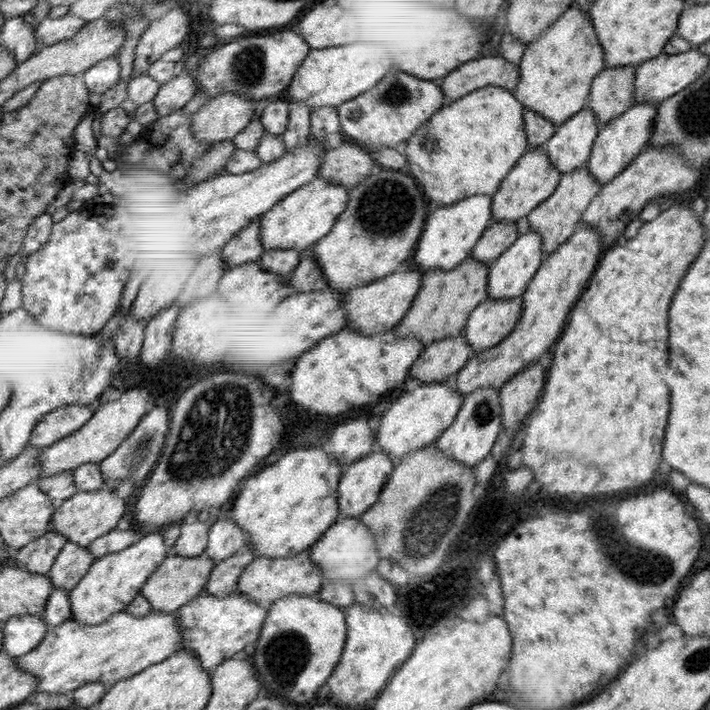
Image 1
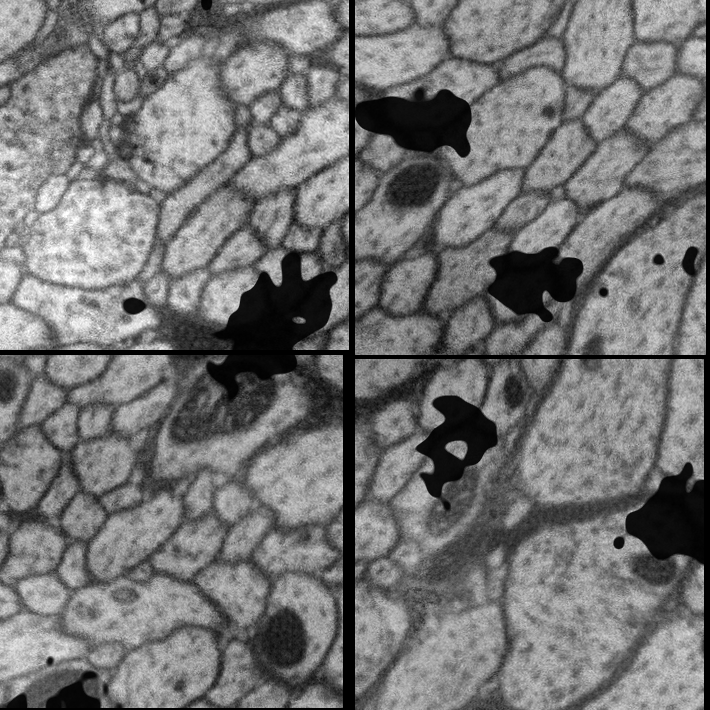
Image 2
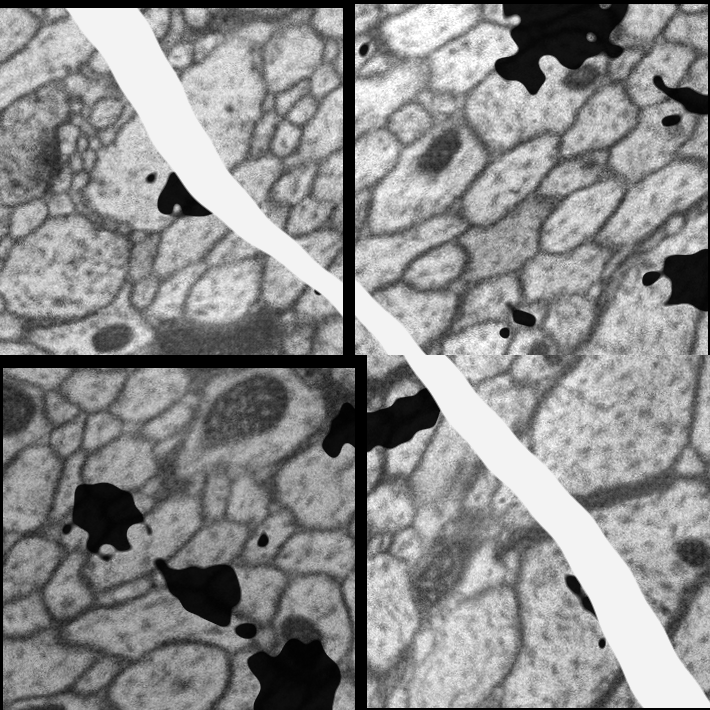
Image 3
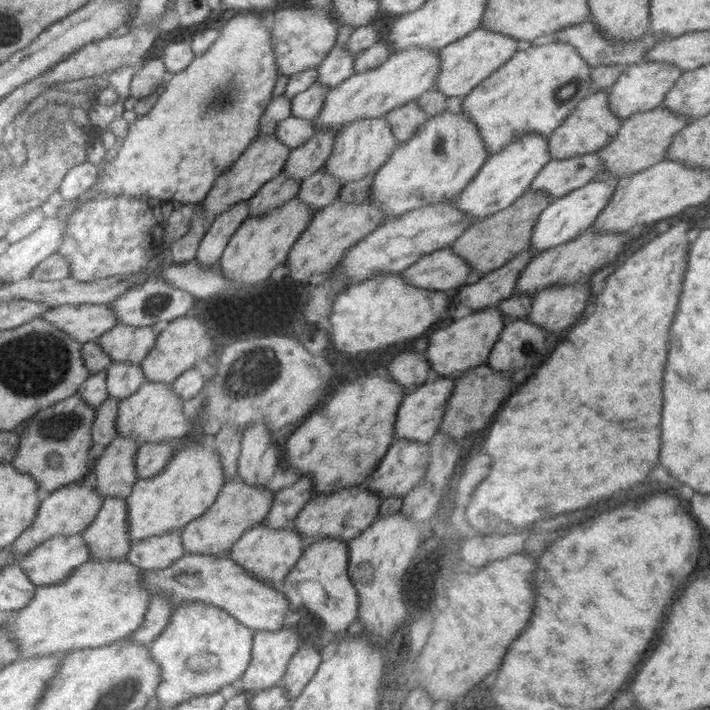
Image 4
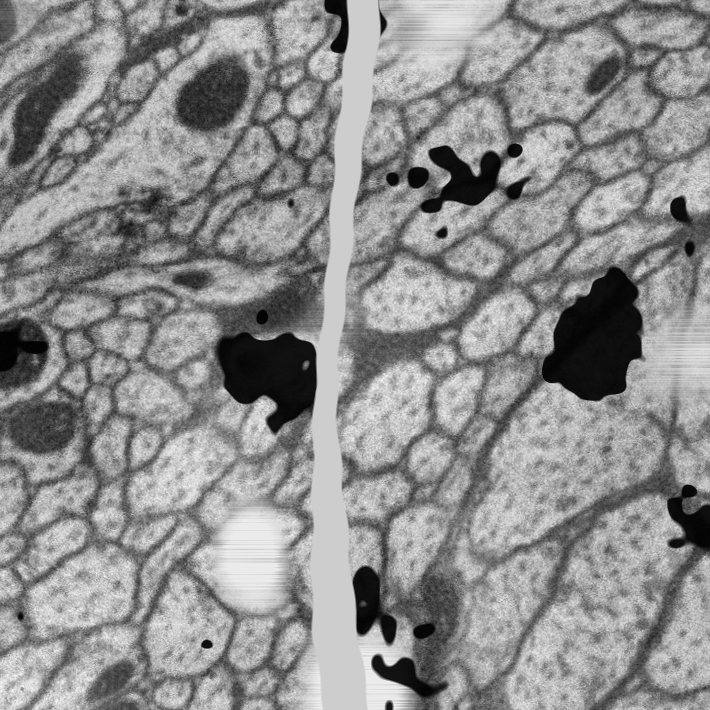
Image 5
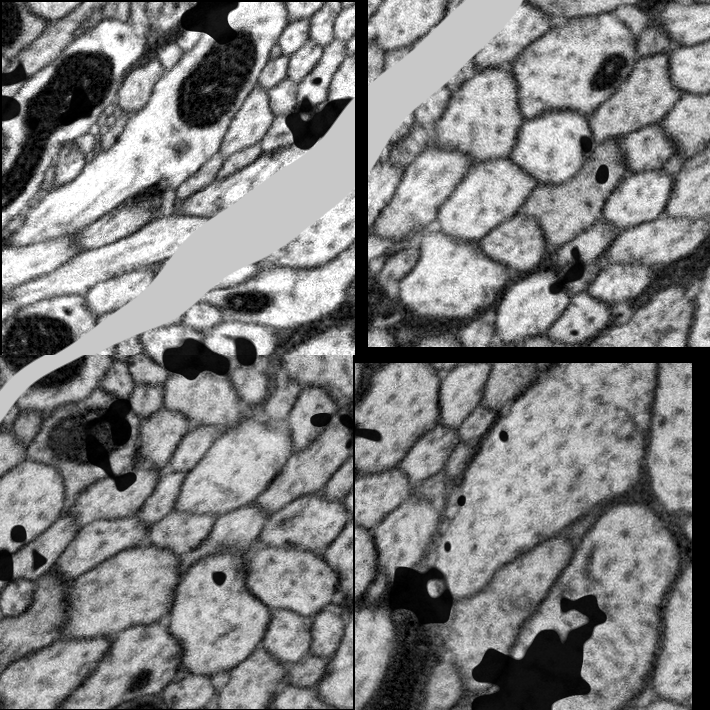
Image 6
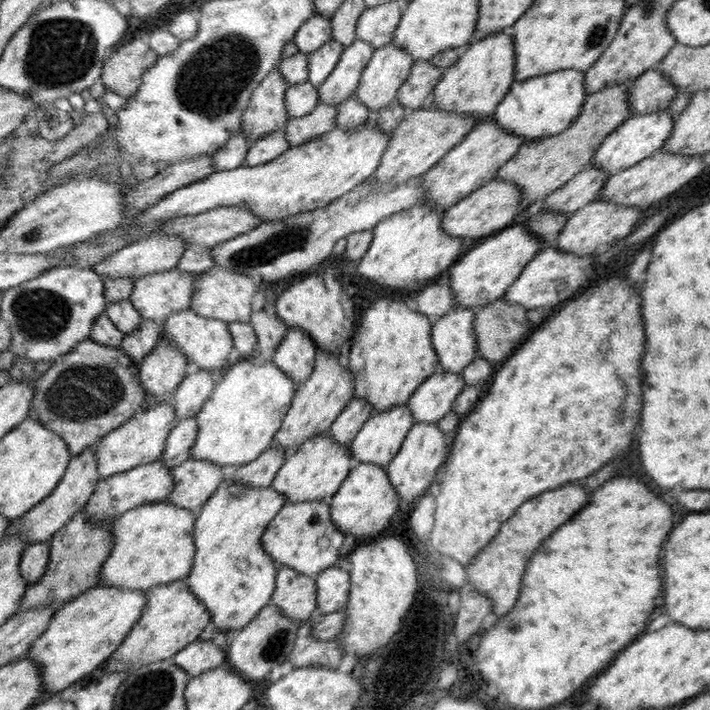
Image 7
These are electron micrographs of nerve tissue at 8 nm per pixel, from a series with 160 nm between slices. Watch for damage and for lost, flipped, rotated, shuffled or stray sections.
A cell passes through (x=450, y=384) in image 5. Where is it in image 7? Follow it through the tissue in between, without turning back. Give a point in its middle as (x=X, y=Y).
(x=454, y=335)

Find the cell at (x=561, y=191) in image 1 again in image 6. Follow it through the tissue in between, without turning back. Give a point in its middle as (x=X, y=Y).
(x=696, y=120)

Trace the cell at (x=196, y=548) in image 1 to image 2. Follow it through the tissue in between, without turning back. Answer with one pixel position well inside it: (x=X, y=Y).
(x=198, y=501)

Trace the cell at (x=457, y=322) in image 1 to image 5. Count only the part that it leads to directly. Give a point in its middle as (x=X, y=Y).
(x=525, y=224)

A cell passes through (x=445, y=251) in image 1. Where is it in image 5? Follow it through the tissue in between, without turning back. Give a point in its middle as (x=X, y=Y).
(x=541, y=153)

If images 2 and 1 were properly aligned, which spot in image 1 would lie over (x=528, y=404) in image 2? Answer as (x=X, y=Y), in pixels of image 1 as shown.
(x=513, y=410)

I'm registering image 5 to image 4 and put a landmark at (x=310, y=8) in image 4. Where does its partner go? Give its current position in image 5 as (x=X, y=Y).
(x=292, y=15)

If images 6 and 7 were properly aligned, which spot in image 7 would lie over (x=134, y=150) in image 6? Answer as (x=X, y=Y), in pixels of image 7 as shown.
(x=127, y=131)

